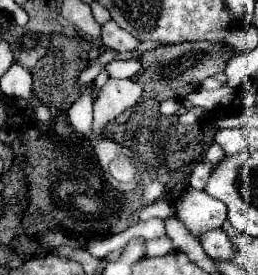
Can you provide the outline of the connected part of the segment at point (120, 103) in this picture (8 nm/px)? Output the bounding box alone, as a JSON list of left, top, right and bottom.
[94,79,142,137]

